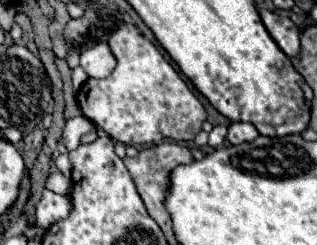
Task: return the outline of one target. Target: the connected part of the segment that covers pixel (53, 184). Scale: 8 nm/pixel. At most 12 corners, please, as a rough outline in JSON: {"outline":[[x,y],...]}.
{"outline":[[61,172],[47,176],[45,188],[67,194],[71,180]]}

